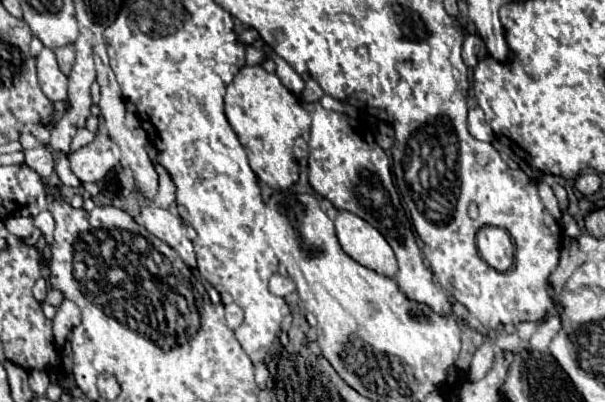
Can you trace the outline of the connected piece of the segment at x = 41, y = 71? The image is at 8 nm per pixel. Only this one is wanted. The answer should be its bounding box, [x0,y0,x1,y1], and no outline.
[37,47,69,101]

